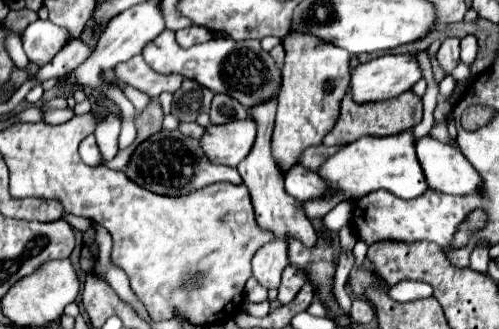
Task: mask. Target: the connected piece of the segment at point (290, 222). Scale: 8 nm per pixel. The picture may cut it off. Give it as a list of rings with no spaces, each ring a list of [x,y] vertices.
[[[276,100],[254,106],[250,110],[250,114],[258,122],[258,136],[256,136],[254,148],[248,154],[248,158],[244,158],[244,162],[240,162],[236,168],[244,180],[244,186],[250,190],[254,212],[256,212],[256,222],[266,230],[272,230],[278,238],[294,236],[294,238],[302,240],[306,246],[314,246],[314,242],[316,242],[314,226],[312,226],[312,222],[308,222],[308,218],[304,218],[304,210],[296,210],[296,206],[300,206],[300,202],[284,190],[282,172],[280,172],[280,168],[276,168],[276,162],[270,152],[270,136],[272,136],[272,128],[274,128]]]

